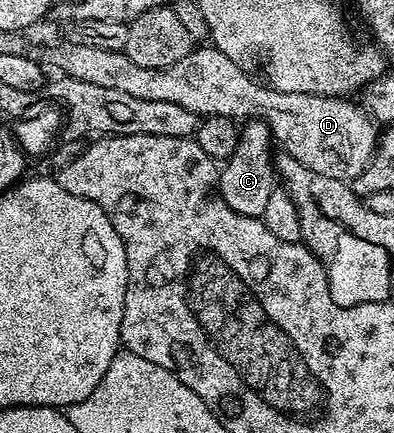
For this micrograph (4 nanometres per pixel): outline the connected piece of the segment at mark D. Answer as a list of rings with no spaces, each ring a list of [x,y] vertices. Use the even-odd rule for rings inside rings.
[[[66,40],[60,41],[55,49],[47,53],[46,64],[57,67],[59,73],[70,76],[75,80],[89,82],[107,89],[117,89],[132,97],[149,101],[166,101],[177,103],[177,107],[185,107],[185,111],[193,111],[197,115],[225,115],[236,119],[264,119],[271,127],[271,133],[282,152],[288,153],[305,167],[317,171],[317,175],[329,175],[329,179],[351,182],[354,177],[361,175],[365,167],[370,164],[377,150],[376,122],[367,109],[355,106],[354,100],[347,97],[326,97],[317,93],[298,93],[297,91],[281,91],[272,89],[266,84],[258,85],[249,74],[243,73],[239,61],[229,59],[220,49],[206,47],[207,49],[192,48],[185,59],[173,63],[165,68],[140,67],[129,59],[125,52],[107,51],[97,43],[75,44]]]

